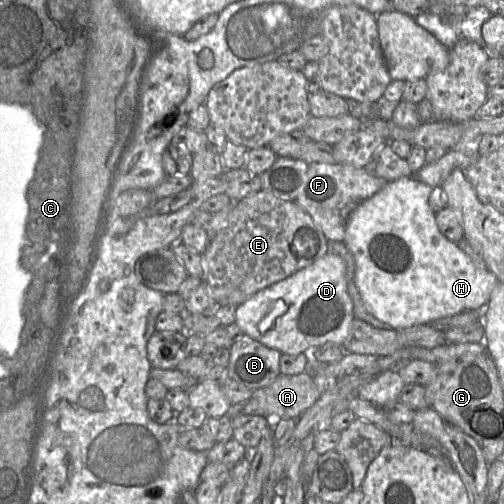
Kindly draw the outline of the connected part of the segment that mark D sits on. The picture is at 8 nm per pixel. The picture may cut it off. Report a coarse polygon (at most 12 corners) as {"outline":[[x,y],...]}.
{"outline":[[327,253],[237,306],[281,354],[343,346],[355,318],[345,261]]}

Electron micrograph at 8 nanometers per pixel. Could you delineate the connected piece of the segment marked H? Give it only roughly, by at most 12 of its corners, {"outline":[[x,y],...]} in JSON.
{"outline":[[412,176],[362,201],[343,242],[396,331],[482,311],[499,283],[440,232]]}

